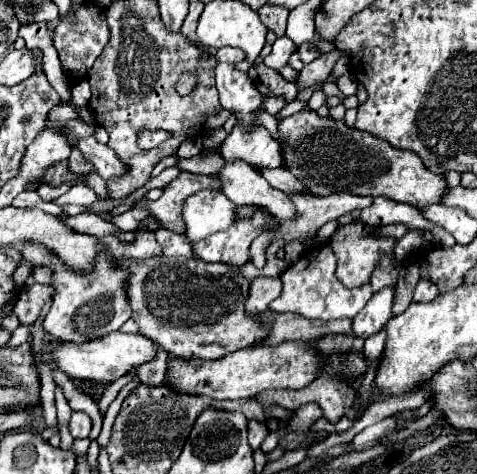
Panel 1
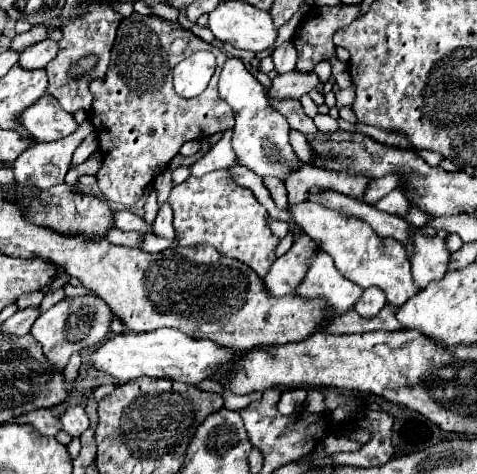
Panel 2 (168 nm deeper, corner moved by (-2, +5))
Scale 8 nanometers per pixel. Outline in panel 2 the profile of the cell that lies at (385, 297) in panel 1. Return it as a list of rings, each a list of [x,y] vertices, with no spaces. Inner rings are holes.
[[[369,287],[363,291],[361,299],[353,305],[353,309],[361,317],[375,317],[385,307],[385,303],[387,303],[387,299],[385,299],[383,291],[379,291],[377,287]]]

